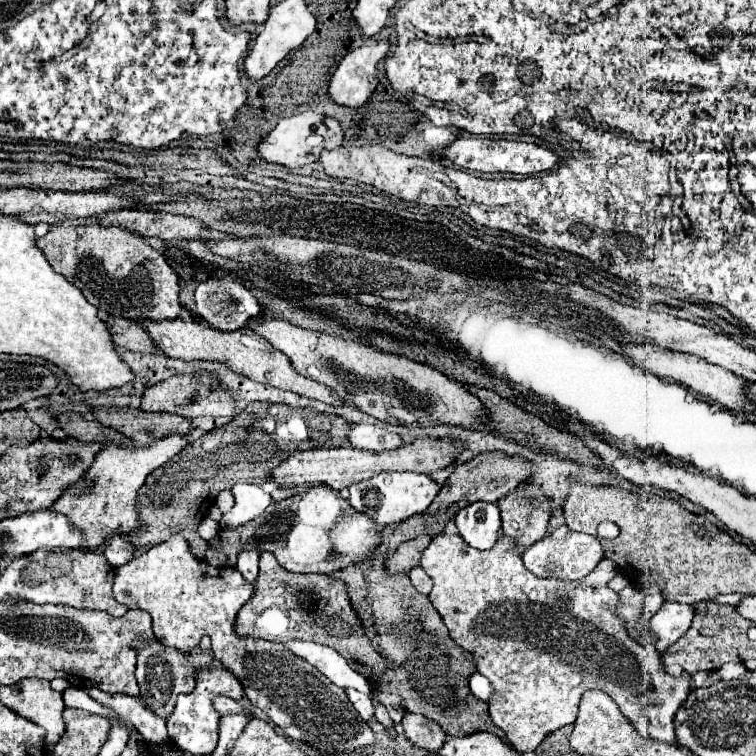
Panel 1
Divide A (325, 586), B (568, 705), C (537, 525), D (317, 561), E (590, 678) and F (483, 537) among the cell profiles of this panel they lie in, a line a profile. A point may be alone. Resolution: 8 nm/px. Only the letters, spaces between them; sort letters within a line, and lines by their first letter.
A
B E
C
D
F

